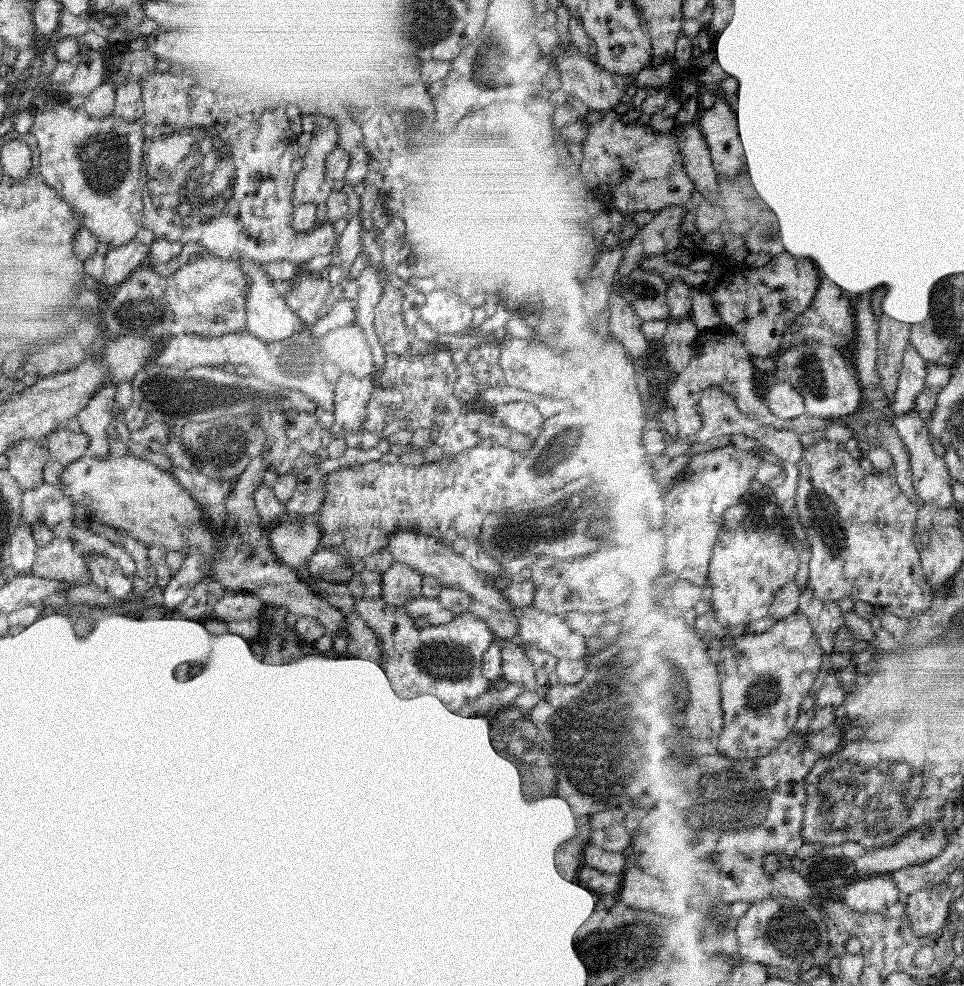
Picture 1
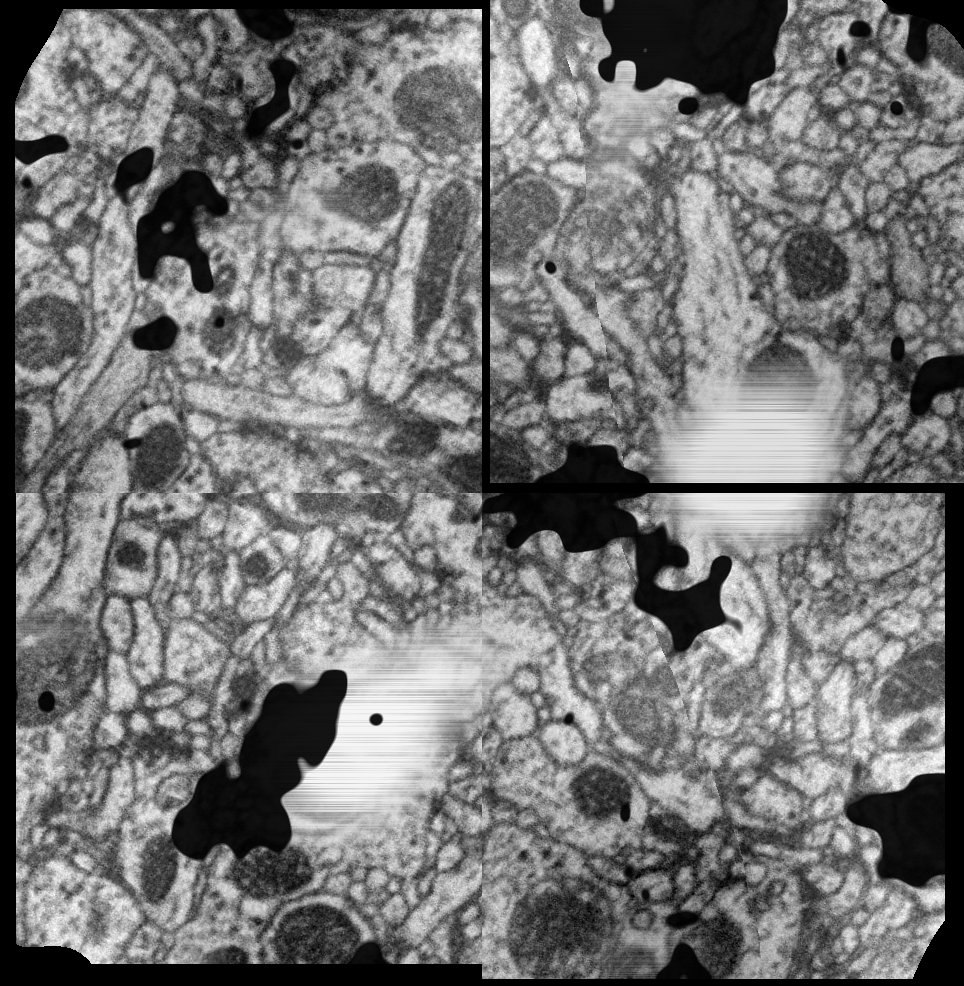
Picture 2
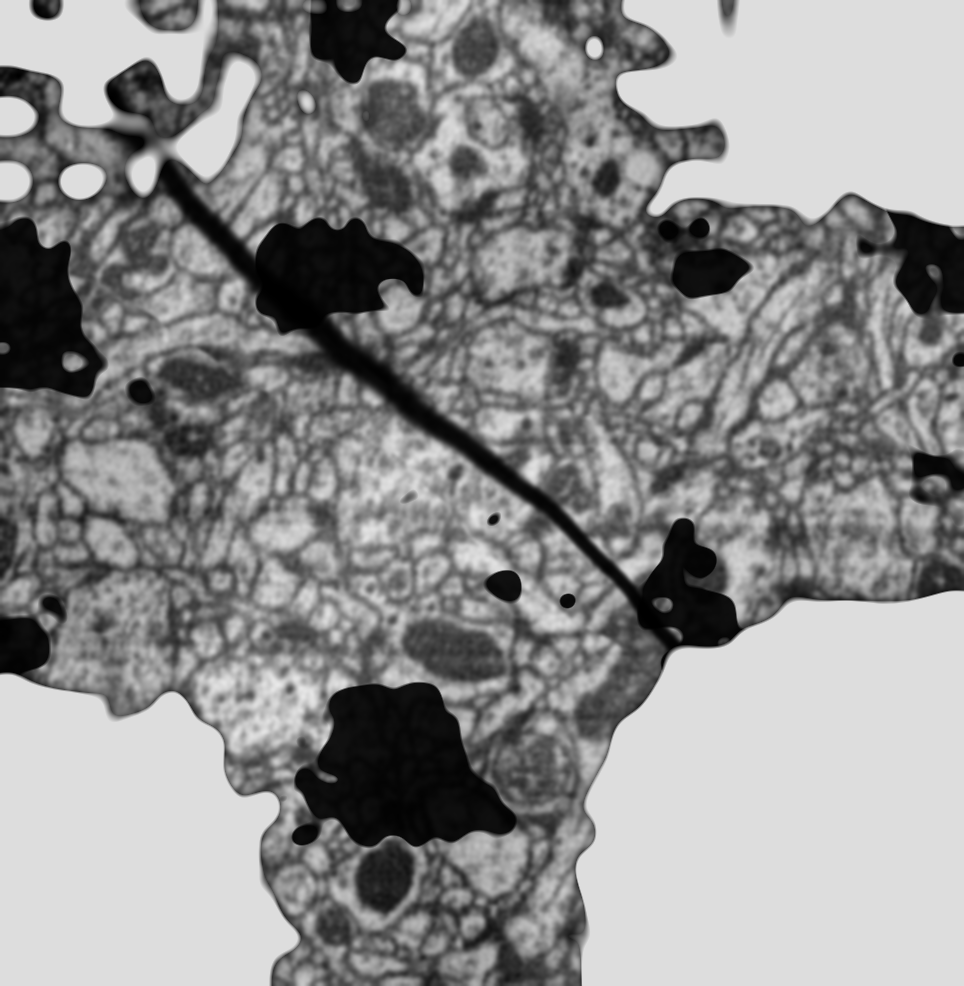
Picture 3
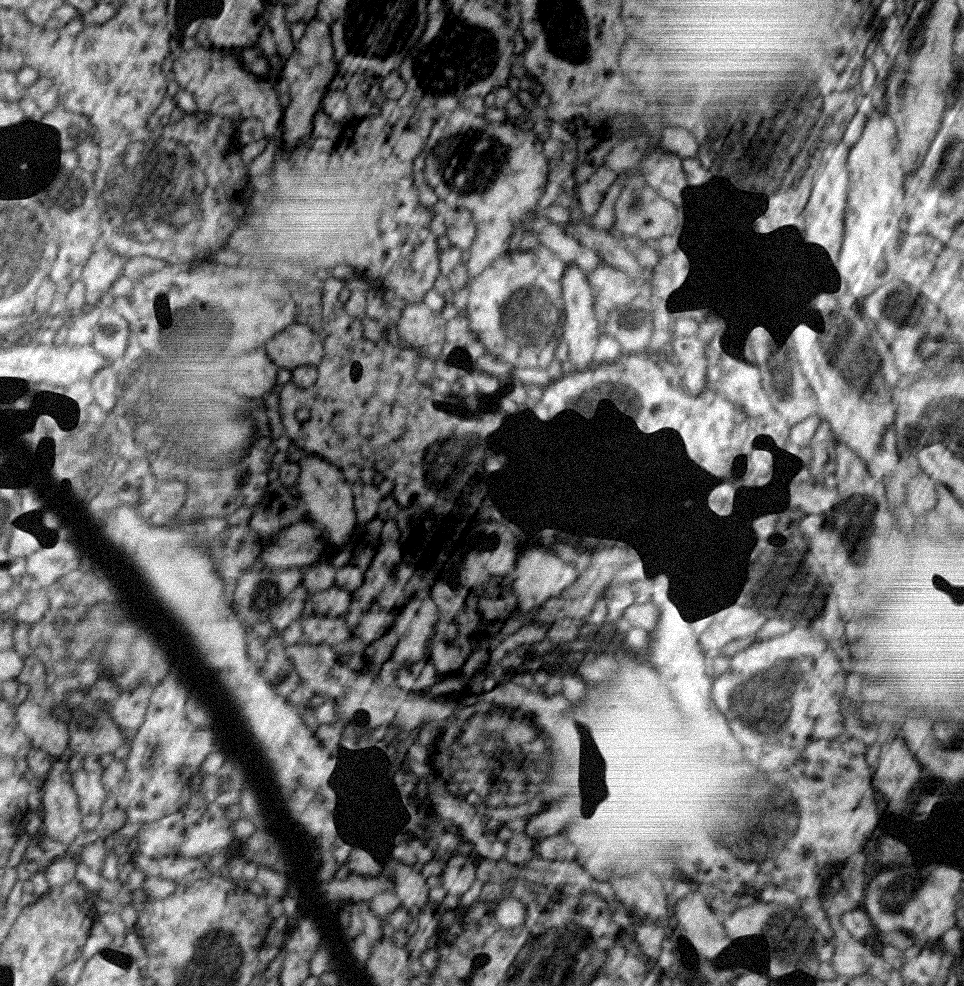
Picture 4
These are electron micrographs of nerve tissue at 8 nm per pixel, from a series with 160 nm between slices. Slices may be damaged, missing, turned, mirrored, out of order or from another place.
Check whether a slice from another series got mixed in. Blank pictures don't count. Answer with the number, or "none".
none

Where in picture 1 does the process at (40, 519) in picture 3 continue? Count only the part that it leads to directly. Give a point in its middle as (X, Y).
(23, 548)

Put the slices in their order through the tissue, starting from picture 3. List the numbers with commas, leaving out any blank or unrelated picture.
3, 1, 2, 4

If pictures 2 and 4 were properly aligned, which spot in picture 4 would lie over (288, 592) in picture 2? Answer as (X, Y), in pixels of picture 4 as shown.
(585, 311)

